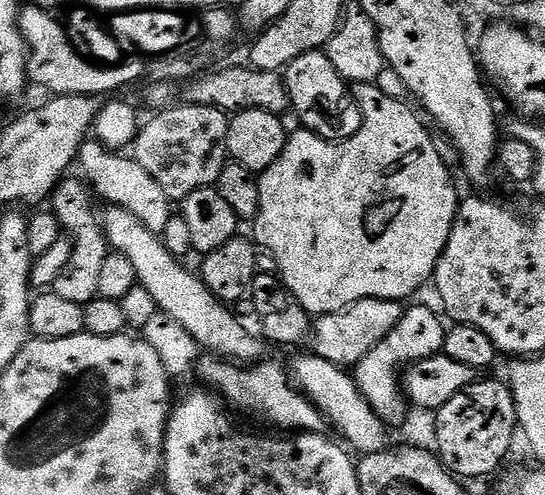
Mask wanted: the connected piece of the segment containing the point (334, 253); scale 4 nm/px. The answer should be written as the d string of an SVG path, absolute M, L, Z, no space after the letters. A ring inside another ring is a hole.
M357 84L354 89L354 96L356 102L360 105L360 110L362 111L362 127L358 130L353 137L346 139L345 141L328 141L324 137L319 137L317 133L312 133L308 129L303 127L297 128L297 133L293 132L288 138L288 142L284 144L284 150L282 155L278 155L278 159L274 159L274 163L270 163L270 167L265 169L263 173L259 174L258 180L260 182L260 206L256 212L254 218L254 224L256 224L256 237L254 236L254 241L261 250L264 249L269 253L270 256L276 260L276 265L280 270L278 270L278 276L281 281L289 291L296 296L298 303L302 303L302 307L309 315L319 315L322 313L337 313L342 311L346 307L350 307L354 303L358 303L358 299L386 299L387 301L404 301L408 299L411 293L416 293L424 284L431 282L433 280L434 274L436 272L436 264L438 259L442 255L442 251L446 247L446 243L450 239L450 231L454 227L454 219L456 218L456 211L460 208L460 203L462 200L461 194L456 194L456 185L452 182L452 177L450 174L449 166L444 164L444 160L441 159L440 153L436 150L436 143L433 134L428 134L428 129L423 125L422 122L416 118L417 110L413 108L407 100L401 99L399 97L391 97L386 95L386 91L382 91L375 84Z

